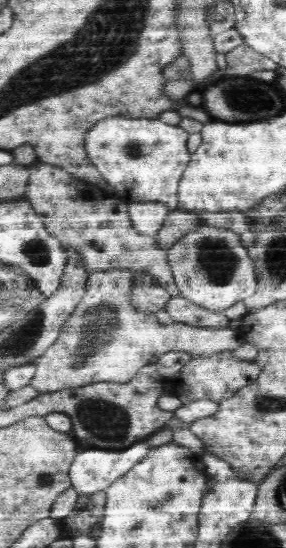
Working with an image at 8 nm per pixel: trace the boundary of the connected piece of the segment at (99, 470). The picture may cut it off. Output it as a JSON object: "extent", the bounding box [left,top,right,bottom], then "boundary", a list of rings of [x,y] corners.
{"extent":[69,437,160,494],"boundary":[[[148,437],[140,440],[143,442],[135,442],[127,450],[121,451],[103,450],[103,448],[79,450],[69,471],[76,492],[91,494],[101,488],[105,489],[127,474],[138,462],[147,458],[151,451],[160,447],[149,444]]]}

